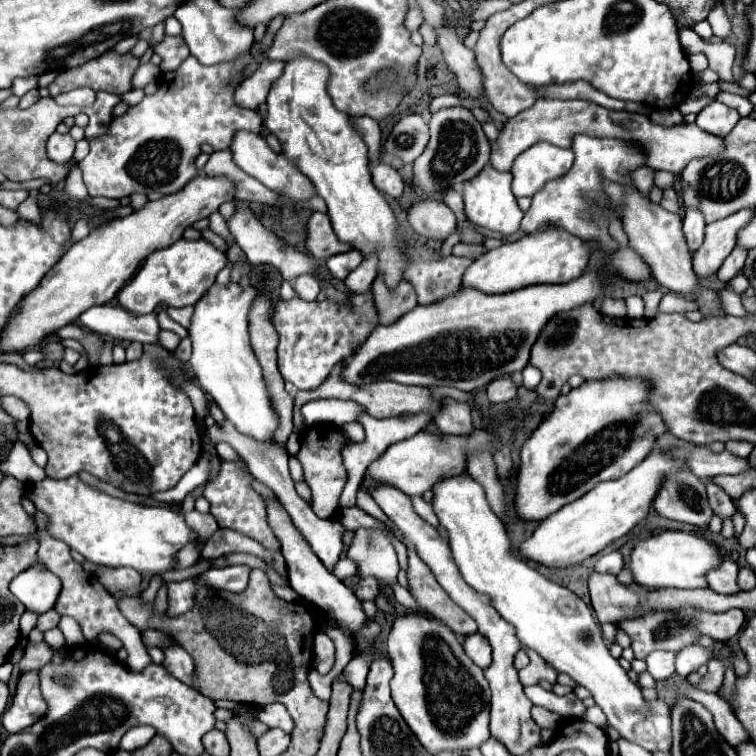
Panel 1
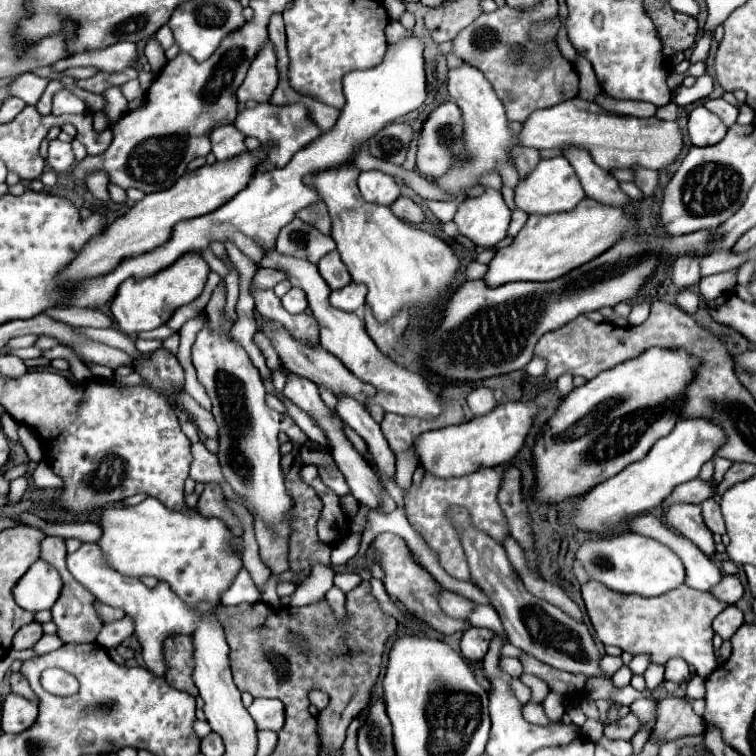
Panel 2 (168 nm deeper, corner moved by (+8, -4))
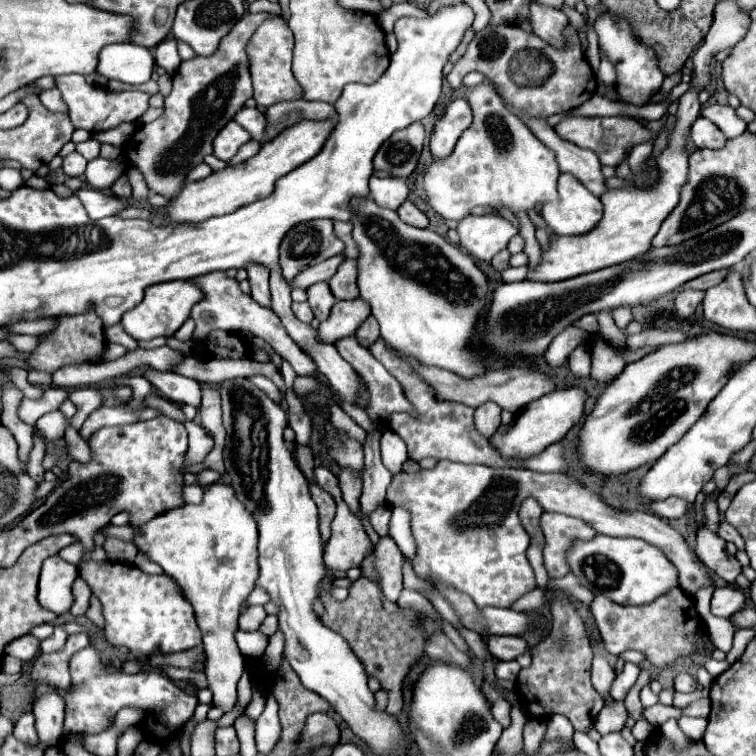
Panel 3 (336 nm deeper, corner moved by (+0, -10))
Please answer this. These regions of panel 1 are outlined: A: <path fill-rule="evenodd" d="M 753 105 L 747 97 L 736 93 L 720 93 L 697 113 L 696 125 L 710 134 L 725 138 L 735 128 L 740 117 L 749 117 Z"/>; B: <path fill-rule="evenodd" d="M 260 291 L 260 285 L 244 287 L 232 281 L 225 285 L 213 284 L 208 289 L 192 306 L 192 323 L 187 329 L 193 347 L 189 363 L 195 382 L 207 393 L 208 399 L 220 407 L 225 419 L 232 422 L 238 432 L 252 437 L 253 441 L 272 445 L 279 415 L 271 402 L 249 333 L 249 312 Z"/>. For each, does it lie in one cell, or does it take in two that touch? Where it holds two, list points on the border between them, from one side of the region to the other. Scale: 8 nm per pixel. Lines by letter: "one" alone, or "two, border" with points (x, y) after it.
A: two, border (714, 100), (733, 108), (740, 116)
B: one

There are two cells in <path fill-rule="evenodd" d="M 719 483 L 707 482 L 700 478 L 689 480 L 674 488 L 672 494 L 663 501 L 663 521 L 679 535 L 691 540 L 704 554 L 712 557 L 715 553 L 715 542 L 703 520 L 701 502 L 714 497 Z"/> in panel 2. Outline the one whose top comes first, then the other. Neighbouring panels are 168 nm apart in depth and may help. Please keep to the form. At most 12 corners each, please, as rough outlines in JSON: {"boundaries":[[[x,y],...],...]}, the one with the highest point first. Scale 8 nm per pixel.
{"boundaries":[[[700,478],[676,486],[661,506],[701,502],[717,494],[719,483]],[[674,502],[663,521],[712,557],[715,542],[701,505]]]}

